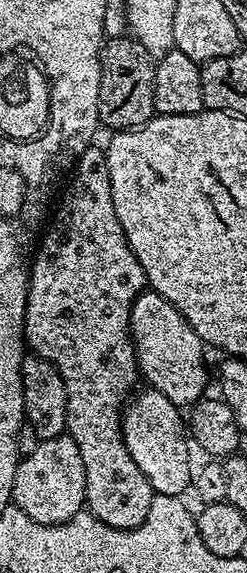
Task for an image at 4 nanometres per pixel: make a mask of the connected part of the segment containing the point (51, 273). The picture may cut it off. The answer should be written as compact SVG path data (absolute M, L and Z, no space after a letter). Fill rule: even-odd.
M99 145L87 147L85 153L79 155L79 162L75 164L71 177L71 184L68 185L67 192L63 195L63 208L56 213L55 220L53 220L54 215L50 220L50 223L52 223L51 228L49 228L50 223L46 228L46 231L48 230L47 236L45 236L45 231L42 238L38 240L37 250L34 252L33 262L29 267L23 338L26 346L34 354L39 355L42 359L54 365L65 381L65 393L67 394L66 434L71 435L73 441L77 441L77 449L81 449L81 461L85 465L85 473L87 474L86 510L113 529L133 529L137 525L141 525L145 521L145 517L149 517L149 505L155 496L155 491L149 485L145 473L141 473L141 469L137 469L137 461L133 461L133 457L129 457L129 449L123 440L123 429L121 426L121 412L128 402L129 396L136 390L137 384L135 384L135 379L138 380L140 378L139 363L135 359L135 342L131 339L131 310L133 309L133 301L147 287L147 278L141 269L141 261L137 261L133 249L129 249L129 241L121 229L121 221L117 221L117 209L113 209L113 193L109 185L109 165L107 164L106 150Z

